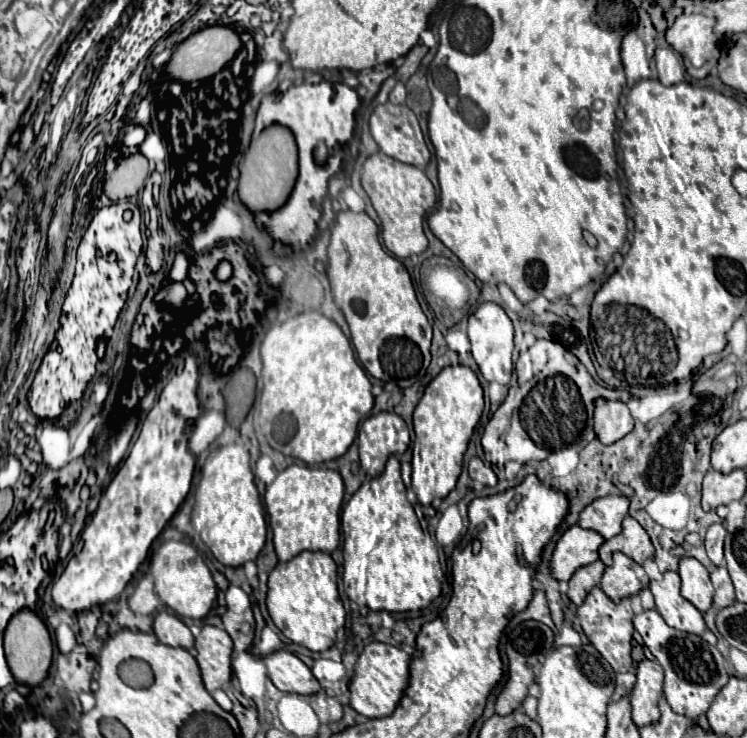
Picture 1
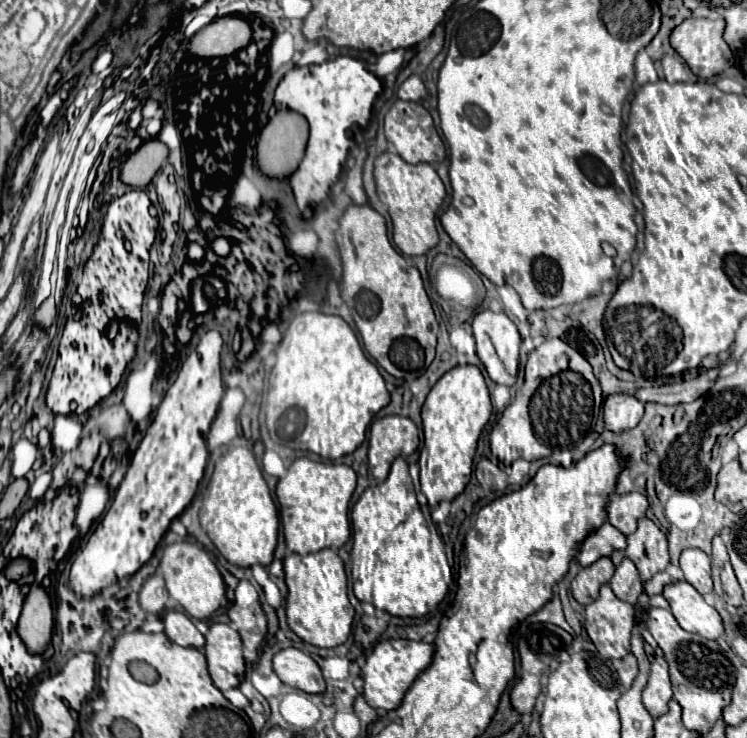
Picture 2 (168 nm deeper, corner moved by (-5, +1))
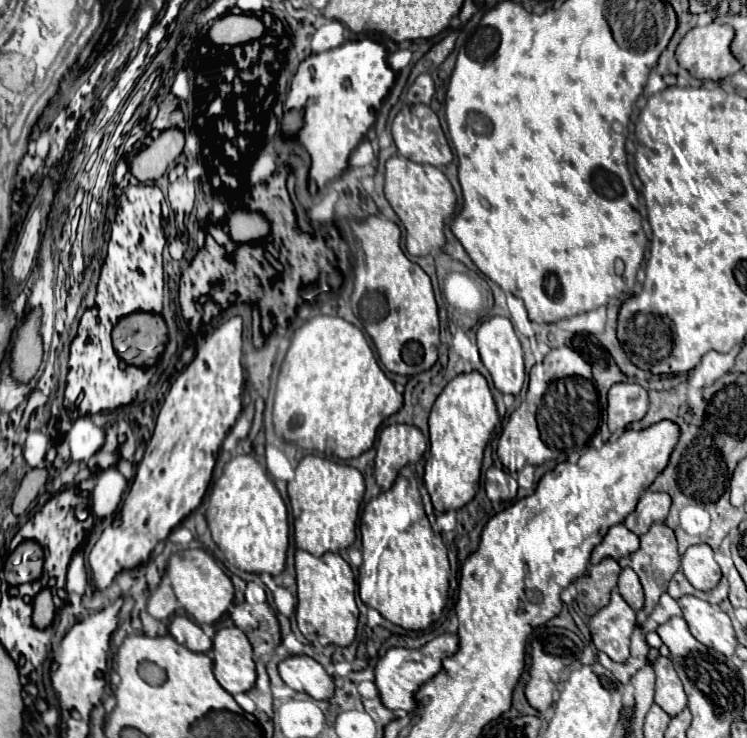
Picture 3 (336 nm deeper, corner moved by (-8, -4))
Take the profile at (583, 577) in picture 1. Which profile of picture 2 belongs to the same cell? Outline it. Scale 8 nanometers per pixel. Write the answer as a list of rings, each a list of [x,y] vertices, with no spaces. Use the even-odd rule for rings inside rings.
[[[599,558],[595,564],[583,568],[571,582],[573,598],[583,606],[591,604],[597,598],[599,588],[611,580],[613,572],[615,572],[615,566],[611,558]]]

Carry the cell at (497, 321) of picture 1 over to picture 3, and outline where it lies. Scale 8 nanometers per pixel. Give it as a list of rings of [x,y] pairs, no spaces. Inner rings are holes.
[[[492,317],[492,319],[484,321],[476,331],[476,339],[478,339],[482,363],[488,369],[488,373],[492,375],[496,389],[502,393],[518,395],[522,389],[526,373],[524,373],[524,361],[522,361],[522,347],[520,347],[520,341],[514,333],[510,319],[508,317]]]

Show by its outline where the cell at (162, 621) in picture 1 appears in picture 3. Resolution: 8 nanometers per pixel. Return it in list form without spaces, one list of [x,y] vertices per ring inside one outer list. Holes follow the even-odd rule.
[[[176,615],[170,619],[168,623],[168,631],[170,635],[180,643],[184,645],[186,649],[190,651],[196,651],[196,653],[206,653],[212,649],[212,641],[204,635],[204,631],[200,629],[198,623],[194,623],[190,617],[186,615]]]

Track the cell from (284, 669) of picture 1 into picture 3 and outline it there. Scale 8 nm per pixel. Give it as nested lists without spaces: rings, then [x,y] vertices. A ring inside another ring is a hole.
[[[292,655],[280,661],[278,665],[282,681],[294,691],[308,693],[314,699],[330,699],[334,697],[332,677],[324,671],[324,667],[308,655]]]

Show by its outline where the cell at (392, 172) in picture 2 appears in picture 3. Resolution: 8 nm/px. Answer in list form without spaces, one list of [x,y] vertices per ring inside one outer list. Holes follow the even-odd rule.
[[[394,155],[386,161],[384,179],[386,199],[406,227],[406,251],[412,257],[422,257],[434,249],[442,249],[446,243],[444,219],[450,218],[456,207],[456,195],[446,175],[438,167],[418,165],[400,155]]]

